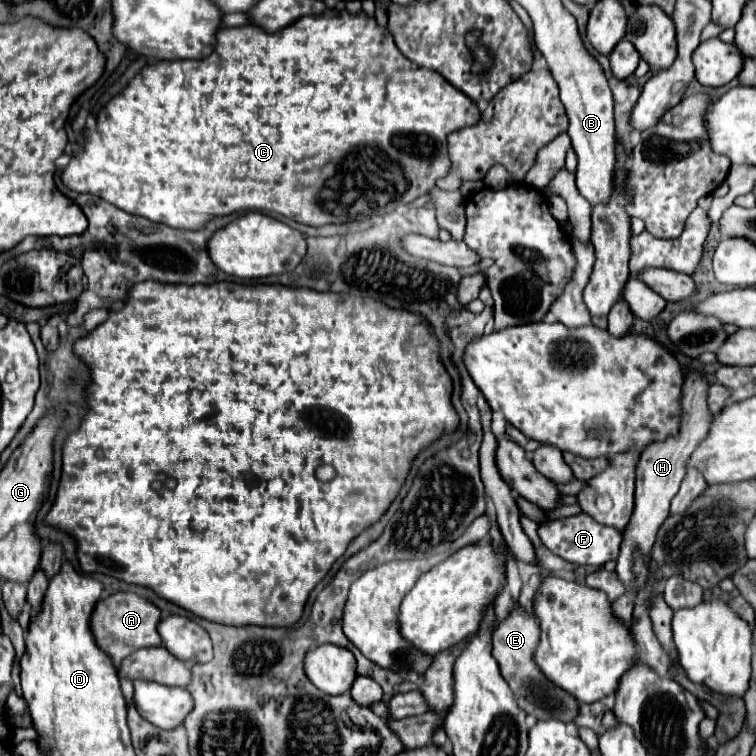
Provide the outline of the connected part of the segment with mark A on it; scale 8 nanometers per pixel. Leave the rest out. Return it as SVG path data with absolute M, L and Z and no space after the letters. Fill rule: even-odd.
M116 592L104 600L98 600L92 618L90 618L90 630L92 636L96 636L98 648L110 656L112 664L118 668L120 662L140 650L140 648L150 648L150 646L160 646L160 634L156 630L160 622L160 610L148 602L146 598L132 594L132 592Z

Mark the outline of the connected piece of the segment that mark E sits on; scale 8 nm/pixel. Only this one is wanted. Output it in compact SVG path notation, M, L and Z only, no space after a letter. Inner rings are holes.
M514 610L504 622L498 624L498 628L492 634L492 656L496 658L500 666L502 678L508 682L516 704L536 720L560 720L564 724L574 722L580 706L578 700L572 694L564 694L562 688L558 688L554 682L548 682L544 678L542 670L534 662L534 652L540 642L540 628L534 616L528 616L522 610Z

